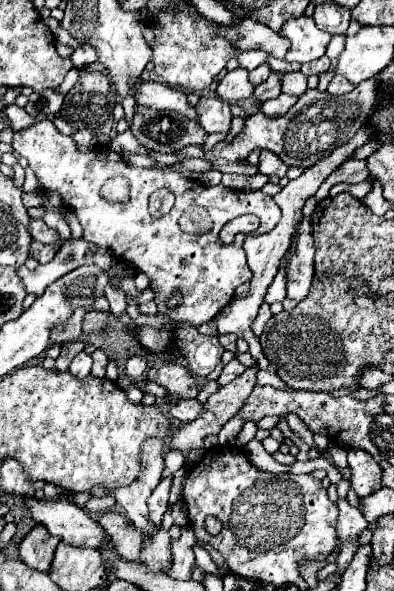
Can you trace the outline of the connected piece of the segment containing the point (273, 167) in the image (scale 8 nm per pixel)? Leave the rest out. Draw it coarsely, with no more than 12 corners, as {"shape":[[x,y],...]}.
{"shape":[[261,151],[263,175],[285,177],[287,165],[273,151]]}

